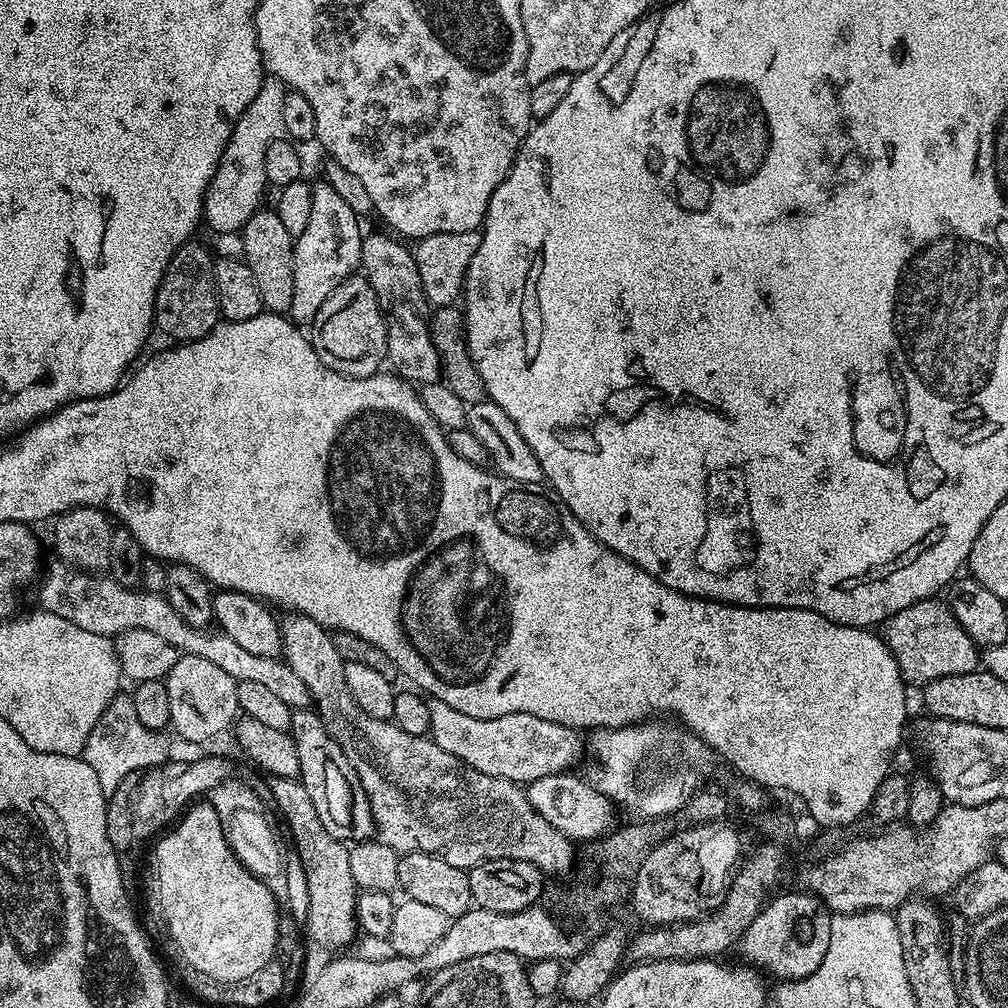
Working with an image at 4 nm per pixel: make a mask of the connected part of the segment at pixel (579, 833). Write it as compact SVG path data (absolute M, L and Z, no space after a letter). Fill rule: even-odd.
M559 772L546 778L538 778L527 784L526 791L532 809L542 818L546 818L546 822L550 822L554 830L566 834L574 842L595 842L613 827L613 809L609 801L601 796L591 783L583 784L576 774Z

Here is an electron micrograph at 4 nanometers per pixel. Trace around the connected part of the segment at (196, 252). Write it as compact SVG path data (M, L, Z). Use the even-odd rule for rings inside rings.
M186 242L177 250L174 258L170 258L156 291L155 327L161 328L166 335L173 336L173 341L176 342L200 340L210 334L221 319L214 282L214 256L196 243Z

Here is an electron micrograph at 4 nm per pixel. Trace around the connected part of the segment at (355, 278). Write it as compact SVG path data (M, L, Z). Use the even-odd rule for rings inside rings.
M353 274L349 276L336 287L334 294L330 294L330 298L326 298L326 302L322 302L322 310L318 310L318 314L312 319L310 325L310 339L312 349L316 351L320 361L340 376L366 378L377 375L381 371L380 363L382 365L385 363L388 354L384 315L380 312L378 298L374 294L370 282L365 280L363 275Z

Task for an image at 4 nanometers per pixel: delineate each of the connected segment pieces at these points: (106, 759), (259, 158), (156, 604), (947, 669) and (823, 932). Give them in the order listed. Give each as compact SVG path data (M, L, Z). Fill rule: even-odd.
M118 694L112 699L94 730L90 730L90 738L86 738L82 753L82 759L94 769L94 774L98 774L98 783L102 785L105 797L112 796L114 790L122 786L122 778L143 773L169 759L164 735L163 731L155 732L138 722L131 695Z
M265 79L263 86L254 94L254 102L242 110L242 114L232 125L232 133L226 142L226 150L218 162L218 170L208 183L204 195L203 219L216 232L239 233L246 222L261 211L260 199L264 196L264 188L269 187L266 178L266 146L281 135L282 98L286 85L278 79Z
M55 562L43 573L40 584L40 604L43 611L58 614L66 622L74 622L81 630L90 630L90 634L115 638L122 632L149 632L166 638L177 653L185 656L207 658L214 666L220 667L225 674L230 674L237 682L255 682L268 688L281 702L293 710L307 708L310 697L306 686L298 679L298 674L280 658L261 658L259 654L250 654L234 638L219 630L195 628L179 616L168 599L161 593L127 588L113 580L108 574L81 572L71 564Z
M940 598L919 600L914 602L914 606L906 606L906 610L898 610L898 614L891 616L883 625L882 639L891 650L892 657L896 659L900 677L908 686L912 686L912 684L923 686L938 678L970 674L977 671L982 660L981 649L972 641L970 634L966 634L966 630L962 630L962 626L958 626L958 618L954 618L947 603Z
M806 890L799 891L775 895L736 944L742 956L740 958L747 965L782 982L801 980L812 974L822 964L830 944L831 912L819 897ZM818 932L820 934L816 943L814 934Z

